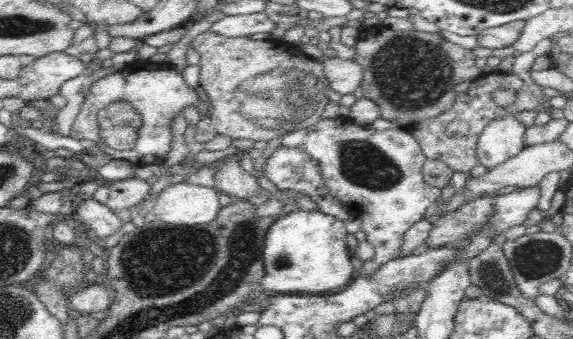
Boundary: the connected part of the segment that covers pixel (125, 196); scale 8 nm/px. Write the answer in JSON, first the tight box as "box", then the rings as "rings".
{"box":[105,177,152,212],"rings":[[[136,177],[124,181],[111,182],[109,185],[109,198],[105,204],[114,212],[128,211],[131,206],[138,205],[138,203],[146,199],[147,195],[150,195],[151,187],[152,183],[149,183],[148,180]]]}

